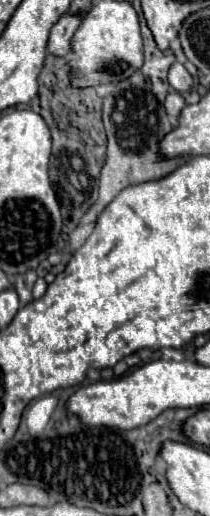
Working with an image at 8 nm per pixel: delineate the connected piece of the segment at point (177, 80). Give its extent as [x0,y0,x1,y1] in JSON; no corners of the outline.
[168,62,194,92]

